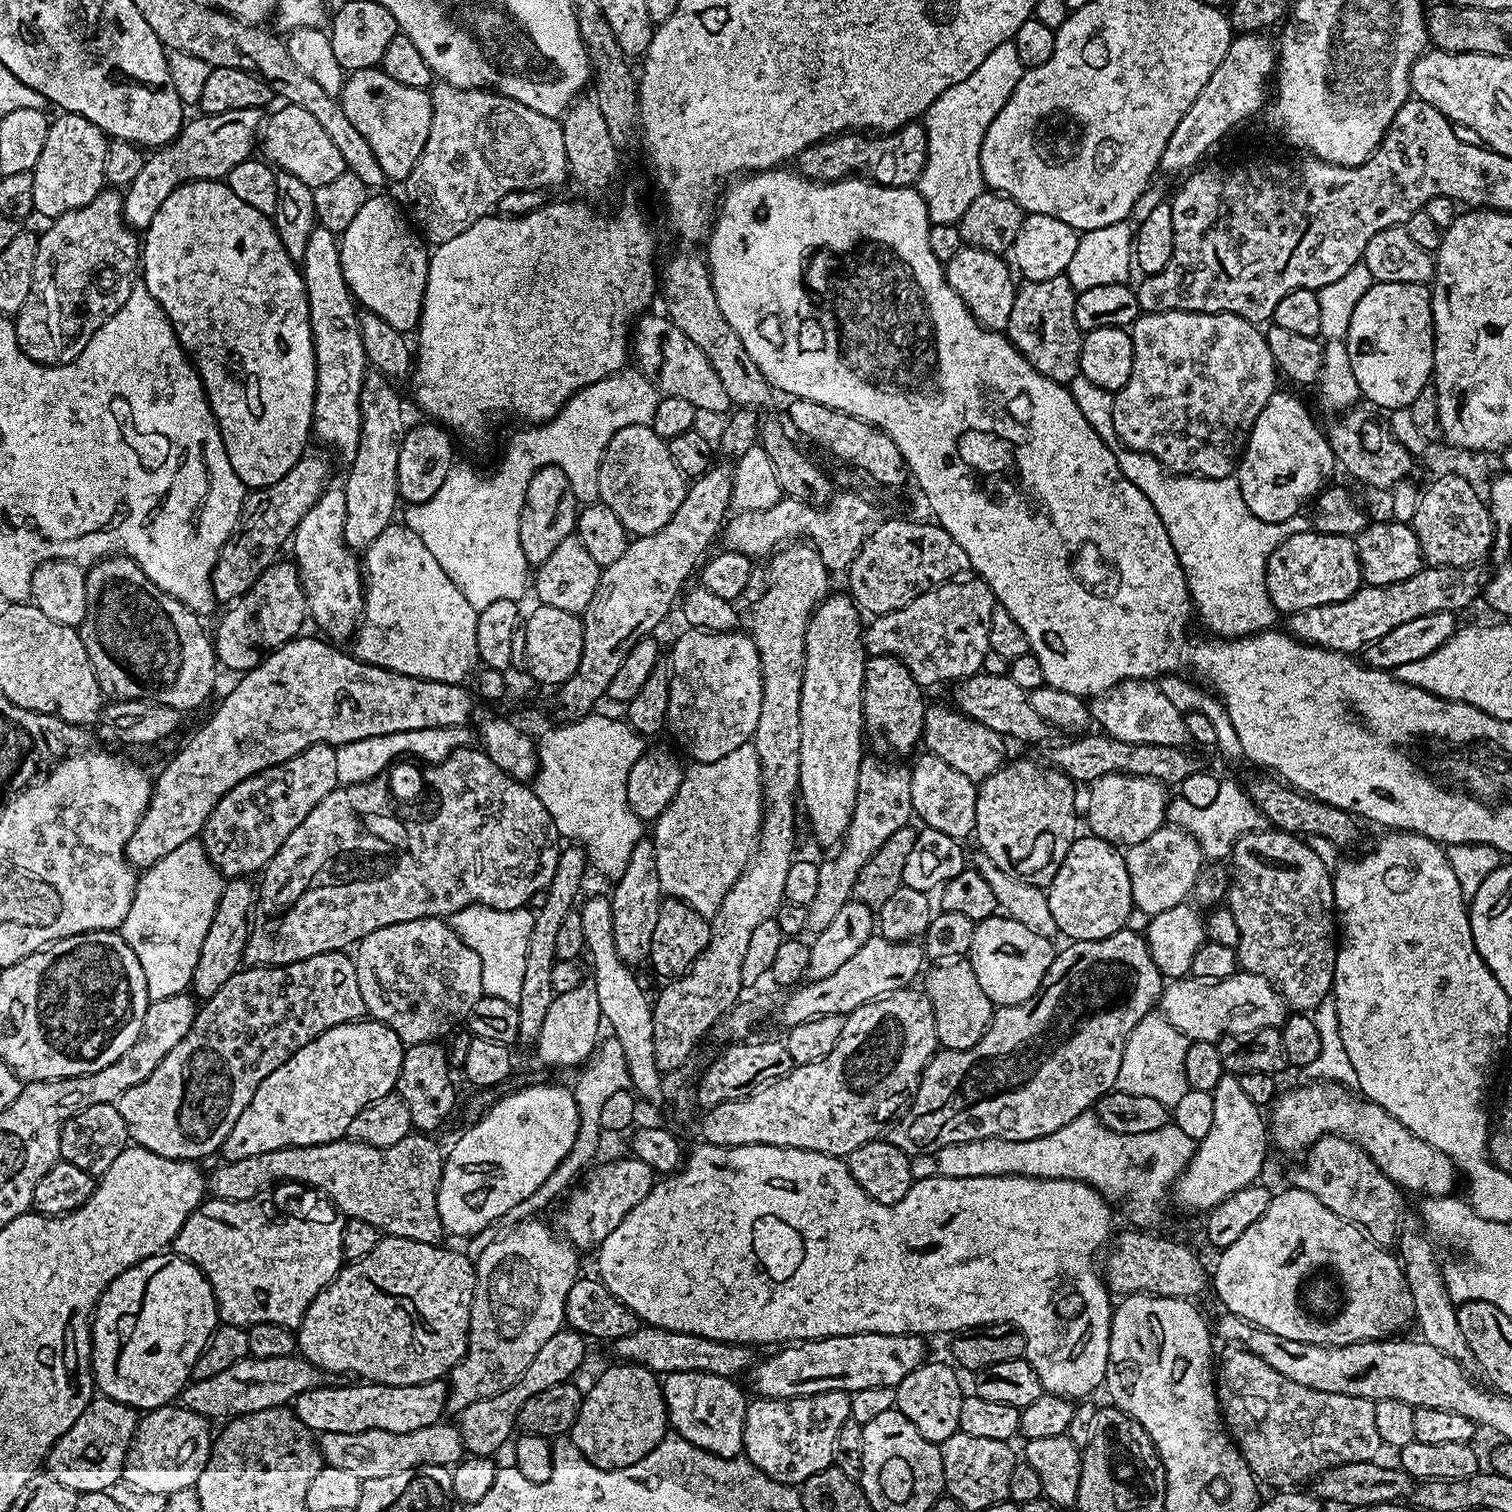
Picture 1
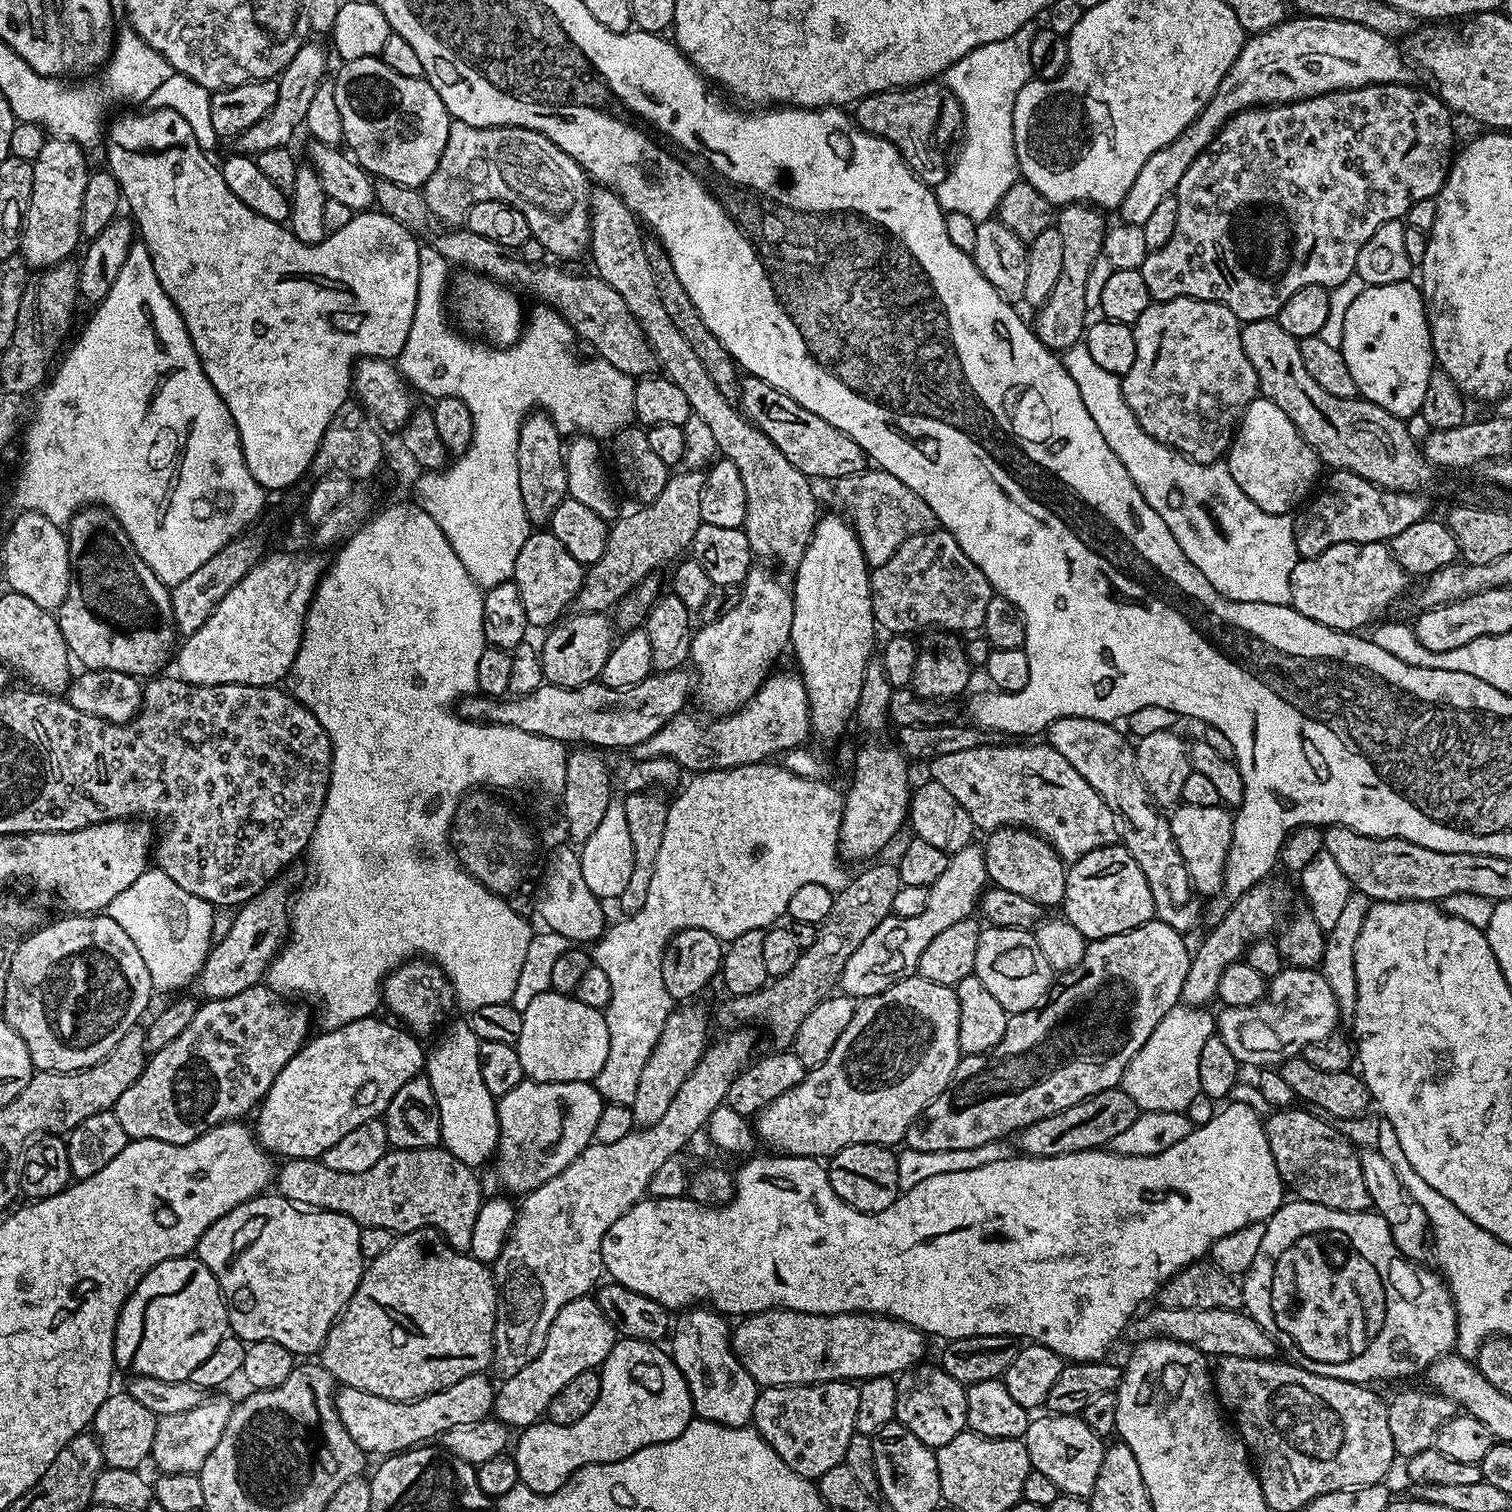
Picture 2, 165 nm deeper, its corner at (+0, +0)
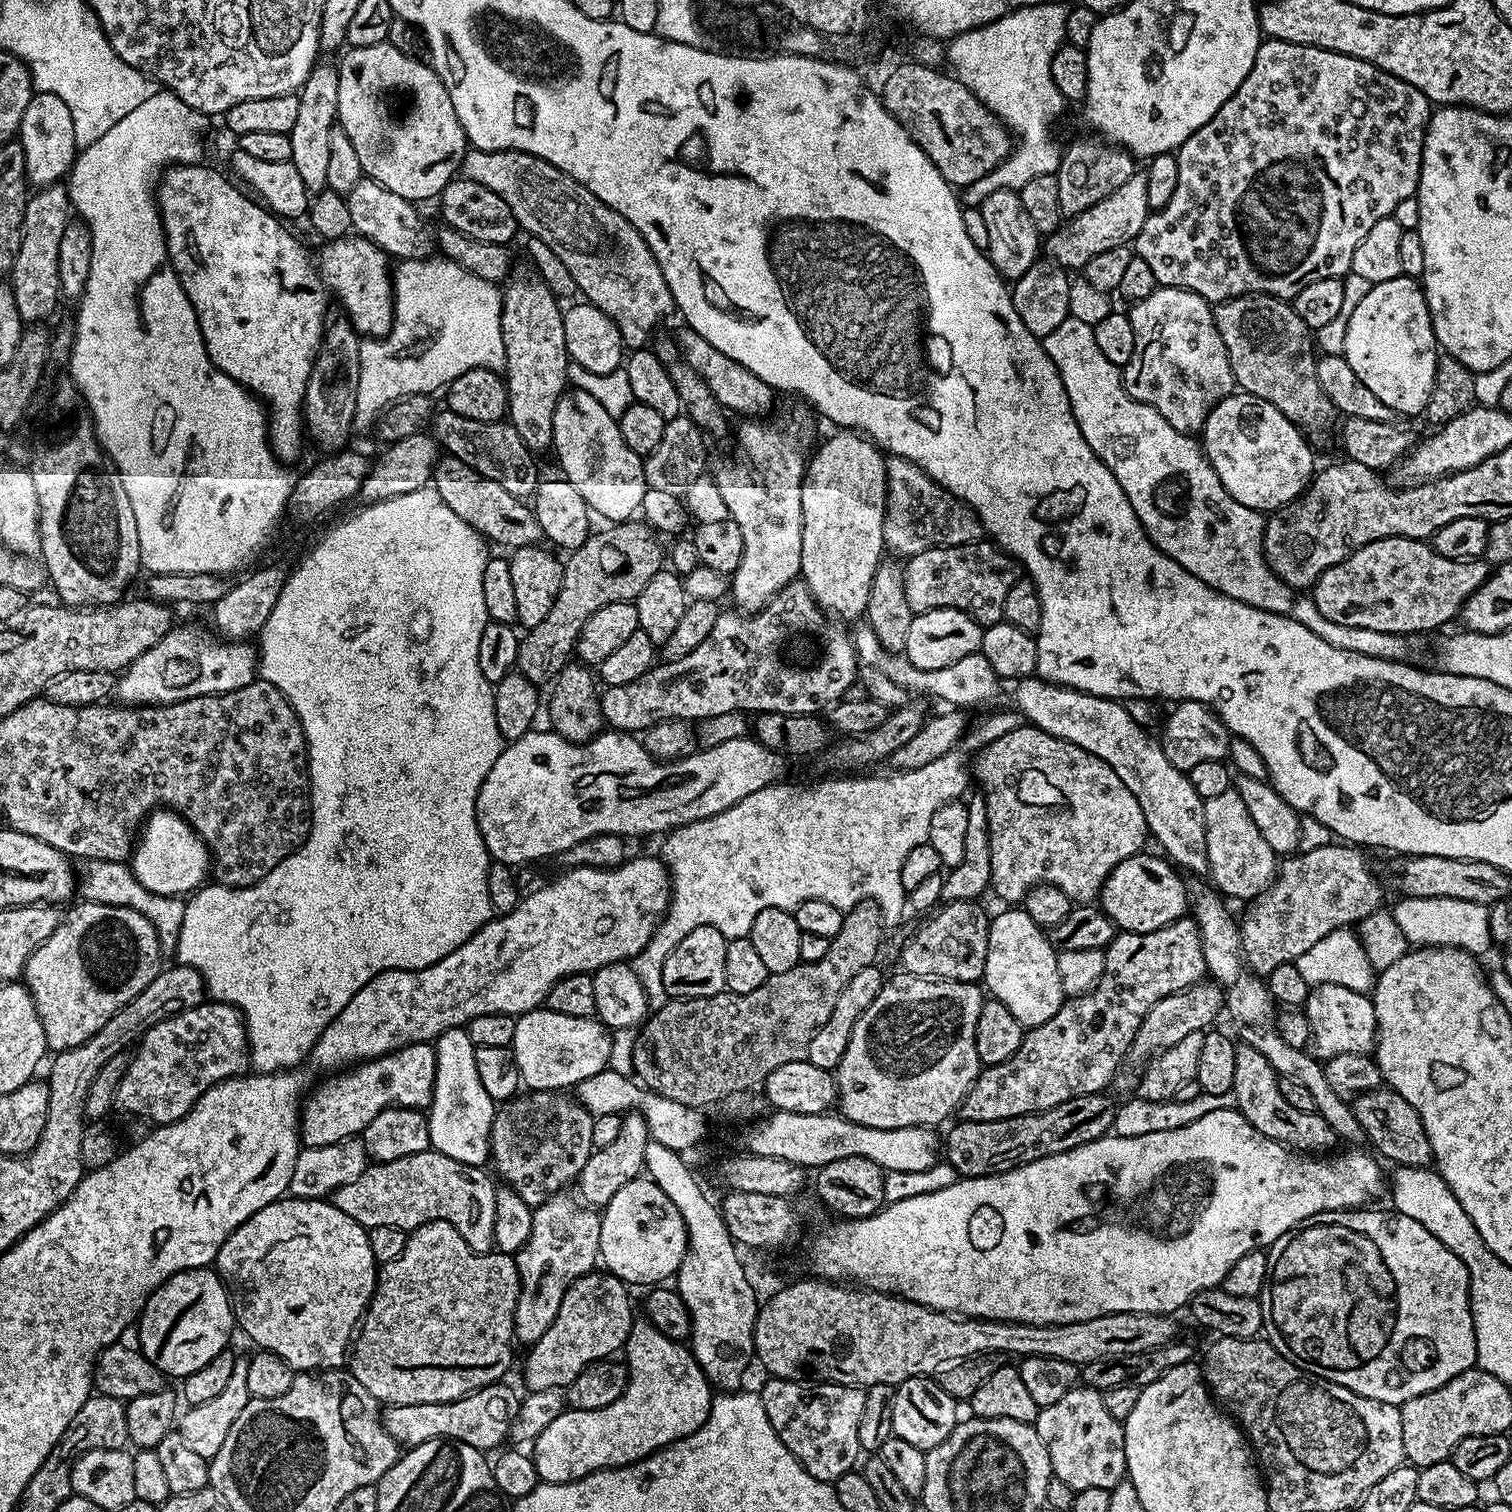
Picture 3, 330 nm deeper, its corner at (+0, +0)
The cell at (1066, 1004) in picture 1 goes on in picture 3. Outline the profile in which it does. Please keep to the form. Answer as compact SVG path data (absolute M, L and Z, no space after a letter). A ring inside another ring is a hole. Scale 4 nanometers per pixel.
M1181 918L1175 924L1149 932L1121 931L1104 949L1104 969L1102 978L1086 994L1065 999L1063 1006L1042 1026L1029 1028L1024 1033L1022 1046L1006 1062L989 1064L977 1076L970 1090L960 1103L960 1120L970 1122L994 1122L998 1118L1014 1118L1031 1112L1041 1112L1058 1106L1070 1098L1086 1094L1104 1092L1115 1081L1116 1073L1121 1071L1142 1018L1162 998L1174 994L1191 984L1205 979L1204 955L1200 945L1200 927L1191 918Z

